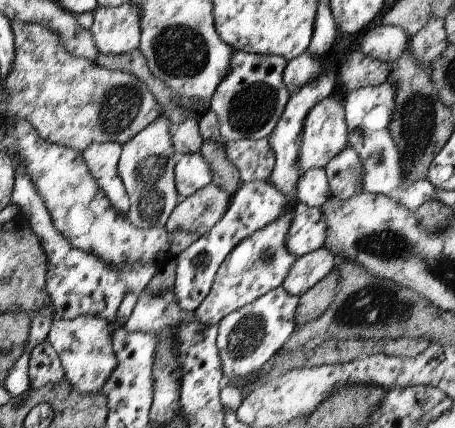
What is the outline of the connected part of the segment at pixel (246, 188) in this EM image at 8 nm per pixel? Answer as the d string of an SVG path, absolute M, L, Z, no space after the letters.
M255 180L242 183L232 196L232 203L224 218L209 232L201 236L178 255L177 282L174 283L174 296L178 306L187 313L193 313L208 296L218 268L239 242L264 226L278 220L288 208L288 198L268 180Z

